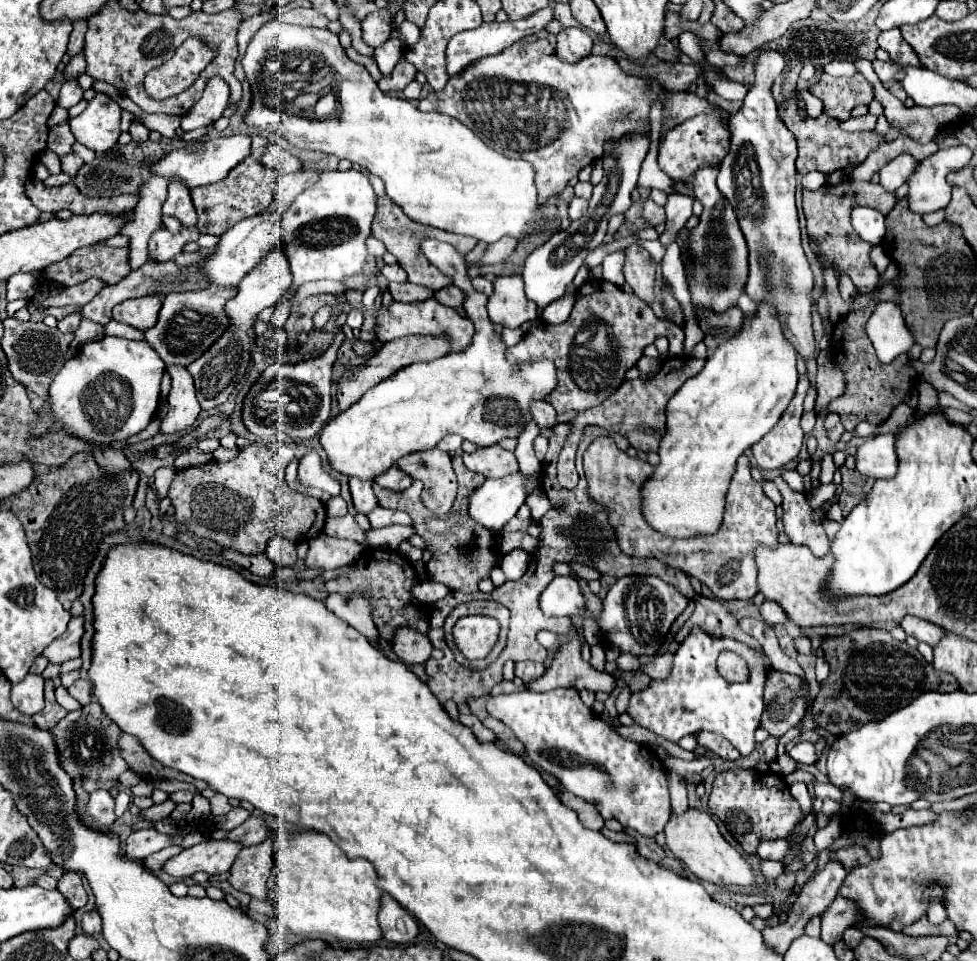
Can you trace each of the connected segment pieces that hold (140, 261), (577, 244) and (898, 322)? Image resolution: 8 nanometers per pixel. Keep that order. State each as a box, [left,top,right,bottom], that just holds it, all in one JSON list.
[[121,177,169,269],[523,135,651,309],[865,301,917,363]]

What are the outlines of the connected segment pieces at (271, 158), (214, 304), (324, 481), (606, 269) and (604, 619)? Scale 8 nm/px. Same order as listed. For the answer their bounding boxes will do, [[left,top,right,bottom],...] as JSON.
[[263,145,301,173],[145,289,237,365],[299,451,339,497],[603,249,625,287],[597,577,689,657]]

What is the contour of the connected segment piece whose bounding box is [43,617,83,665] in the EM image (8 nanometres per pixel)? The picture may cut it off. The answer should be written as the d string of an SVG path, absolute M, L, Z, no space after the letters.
M73 617L69 621L67 631L45 647L43 657L47 657L49 663L59 663L59 665L69 659L77 659L81 653L79 651L81 635L83 635L83 617Z

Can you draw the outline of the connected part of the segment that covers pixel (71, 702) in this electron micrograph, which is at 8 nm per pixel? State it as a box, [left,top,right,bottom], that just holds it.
[55,686,81,712]

